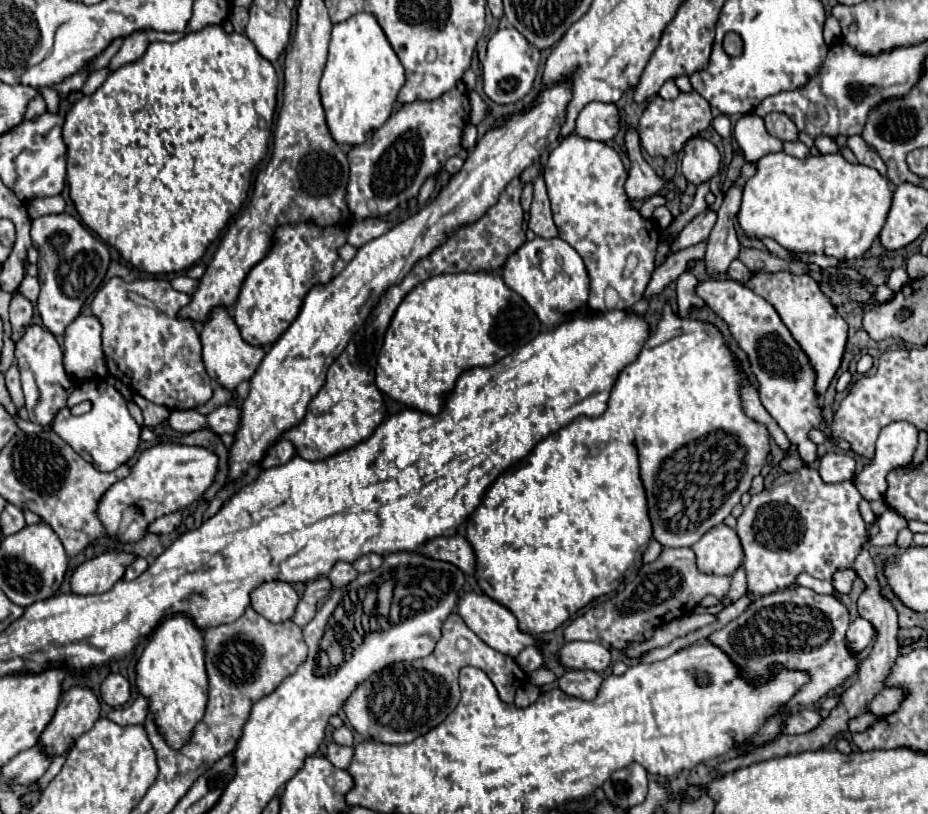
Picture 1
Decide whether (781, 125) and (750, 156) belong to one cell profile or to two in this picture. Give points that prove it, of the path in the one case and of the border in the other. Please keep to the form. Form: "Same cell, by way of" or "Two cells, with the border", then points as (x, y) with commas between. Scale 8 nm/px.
Two cells, with the border (764, 117), (767, 132), (769, 132), (771, 136), (774, 136), (775, 138), (778, 138), (779, 140), (781, 140), (781, 142), (783, 142)

